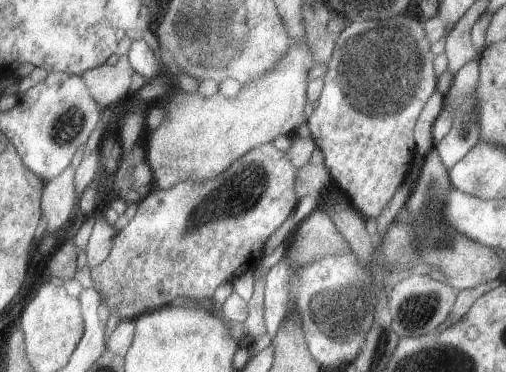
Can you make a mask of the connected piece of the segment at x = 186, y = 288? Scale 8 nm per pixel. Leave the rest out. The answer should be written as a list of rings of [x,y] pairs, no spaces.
[[[269,142],[246,153],[240,160],[234,162],[233,167],[229,171],[226,171],[222,176],[218,176],[218,180],[181,182],[168,190],[155,187],[154,191],[139,203],[137,214],[129,225],[119,232],[110,258],[105,260],[100,266],[92,268],[94,287],[100,290],[102,298],[108,302],[112,309],[120,310],[123,319],[136,320],[143,314],[172,305],[176,298],[180,298],[182,301],[184,299],[187,301],[195,298],[214,298],[214,294],[218,292],[218,288],[224,282],[232,283],[236,278],[240,278],[244,272],[251,269],[255,270],[260,265],[264,246],[266,246],[268,238],[297,210],[300,199],[296,196],[296,172],[298,172],[298,169],[293,161],[290,160],[289,155],[282,152],[273,142]]]

